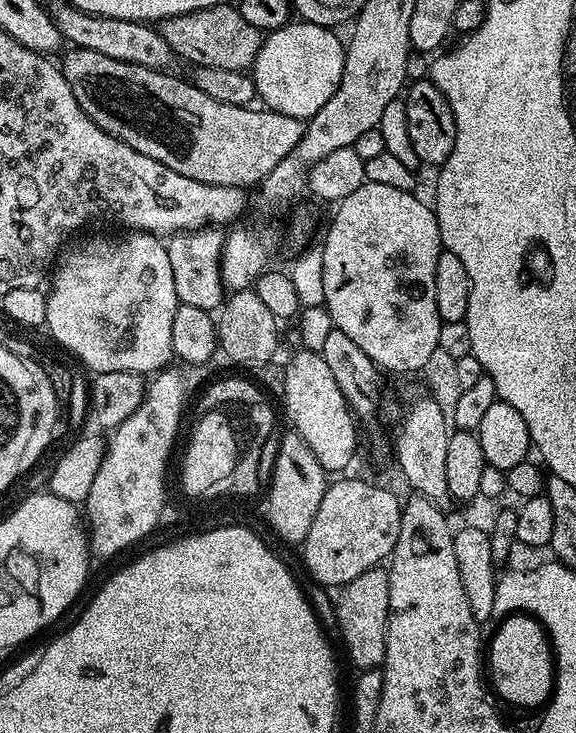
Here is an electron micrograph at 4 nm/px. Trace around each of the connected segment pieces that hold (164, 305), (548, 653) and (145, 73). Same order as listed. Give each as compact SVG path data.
M129 231L121 240L92 236L70 248L59 257L58 267L50 276L52 289L47 289L46 292L46 331L66 351L73 352L86 367L92 368L93 373L155 374L167 369L168 360L173 359L170 334L178 301L165 241L148 232Z
M512 614L500 624L500 629L492 636L492 645L486 648L486 668L492 671L490 684L505 700L505 705L517 708L539 709L551 697L554 691L554 653L543 624L531 614Z
M75 46L63 53L62 71L74 98L78 98L78 106L82 106L85 114L99 128L106 130L114 138L126 142L138 154L146 154L146 158L154 158L162 166L170 166L174 174L186 174L186 178L194 178L194 182L206 182L210 186L234 186L245 190L250 186L259 186L302 142L305 121L290 118L286 114L261 110L256 106L236 107L229 103L218 102L217 99L198 90L187 79L170 75L170 72L150 67L138 66L136 63L119 62L118 59L106 58L106 54L97 54L94 50Z

